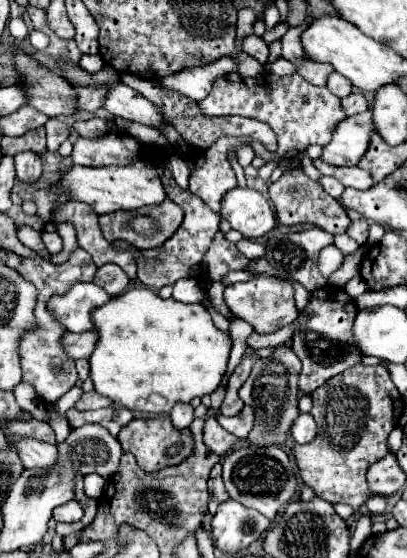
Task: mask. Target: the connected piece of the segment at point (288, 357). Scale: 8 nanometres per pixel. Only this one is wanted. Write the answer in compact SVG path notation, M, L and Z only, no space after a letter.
M289 344L277 346L269 358L257 360L253 364L251 376L247 378L245 386L239 390L241 400L255 410L255 428L249 434L251 444L255 444L255 446L287 444L289 428L295 422L295 418L299 416L299 408L297 408L299 372L301 372L301 362Z

